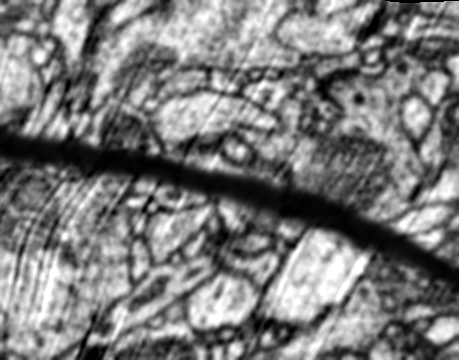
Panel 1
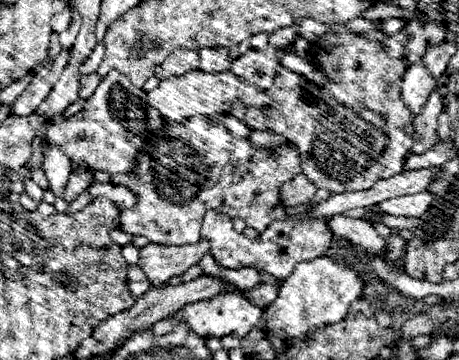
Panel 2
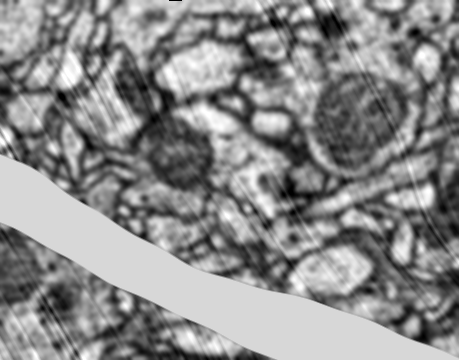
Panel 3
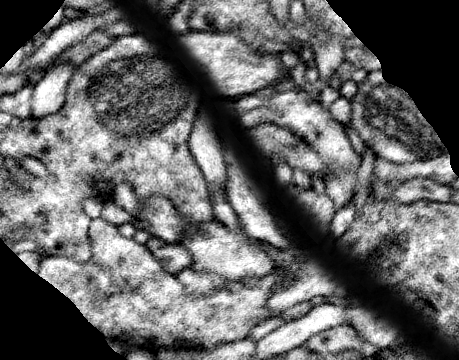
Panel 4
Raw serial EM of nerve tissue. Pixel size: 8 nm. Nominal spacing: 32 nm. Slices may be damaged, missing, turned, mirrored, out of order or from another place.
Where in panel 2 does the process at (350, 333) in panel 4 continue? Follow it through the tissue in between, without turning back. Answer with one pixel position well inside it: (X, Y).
(30, 99)

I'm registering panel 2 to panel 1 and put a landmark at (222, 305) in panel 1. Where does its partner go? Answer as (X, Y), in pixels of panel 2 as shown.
(225, 318)

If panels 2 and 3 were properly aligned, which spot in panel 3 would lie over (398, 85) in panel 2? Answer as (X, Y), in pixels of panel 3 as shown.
(409, 58)

